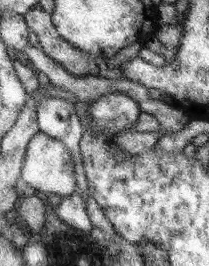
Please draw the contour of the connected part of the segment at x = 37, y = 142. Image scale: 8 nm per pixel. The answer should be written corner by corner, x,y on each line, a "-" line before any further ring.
38,132
31,138
27,147
20,176
27,186
34,188
43,197
49,194
57,194
61,197
71,196
73,193
78,192
75,183
74,160
72,150
69,150
64,142
53,138
51,135

